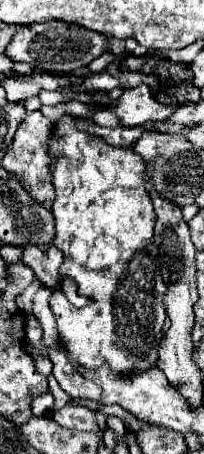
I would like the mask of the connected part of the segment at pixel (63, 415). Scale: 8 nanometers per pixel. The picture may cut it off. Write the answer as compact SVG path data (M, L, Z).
M72 400L64 406L62 410L54 412L54 420L64 426L64 428L74 428L74 430L88 430L88 432L100 432L96 426L96 420L90 412L88 406L74 404Z

